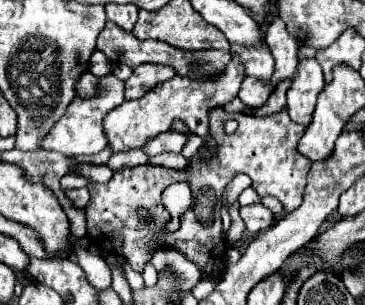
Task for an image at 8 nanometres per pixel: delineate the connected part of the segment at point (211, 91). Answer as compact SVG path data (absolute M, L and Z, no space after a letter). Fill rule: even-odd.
M233 55L225 73L221 77L217 77L215 81L191 81L187 77L173 77L171 81L157 85L145 97L141 97L137 101L121 103L113 111L109 111L107 117L103 119L103 129L107 133L111 151L119 153L119 151L129 151L129 149L143 149L143 145L147 145L147 141L155 139L159 133L169 131L175 121L181 121L185 127L189 127L189 131L203 137L203 141L207 143L201 149L199 157L213 159L217 153L217 145L215 145L213 137L209 135L209 113L211 113L211 109L223 107L225 103L233 101L239 93L243 79L245 79L245 67L237 59L237 55Z

